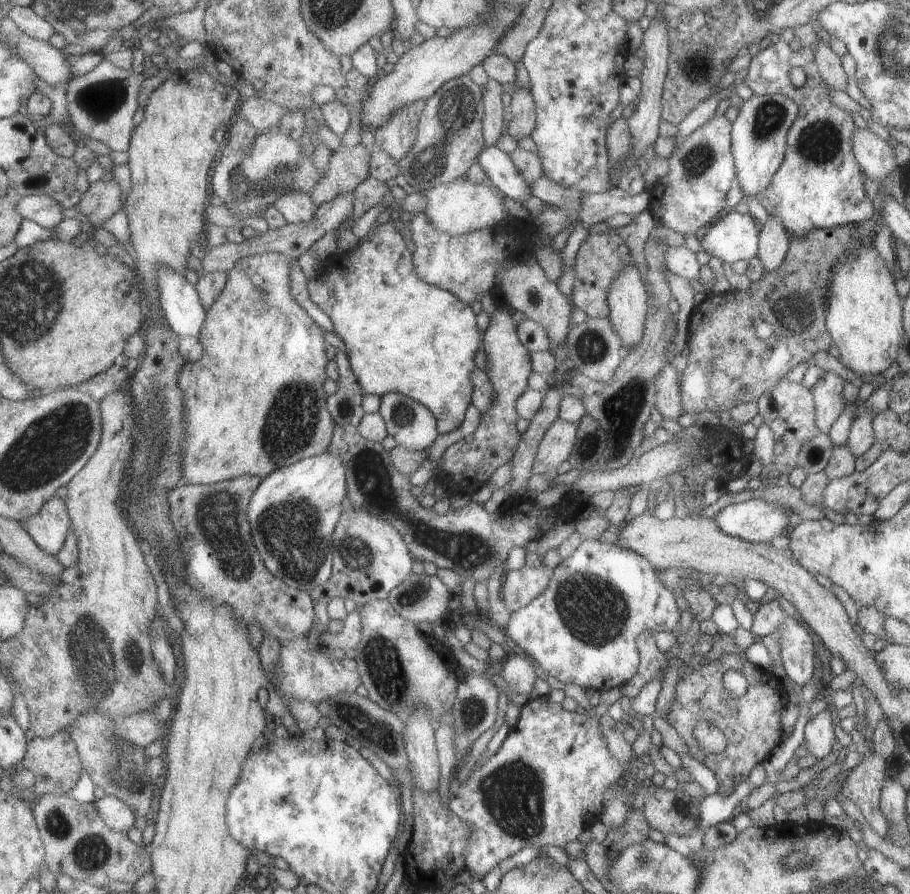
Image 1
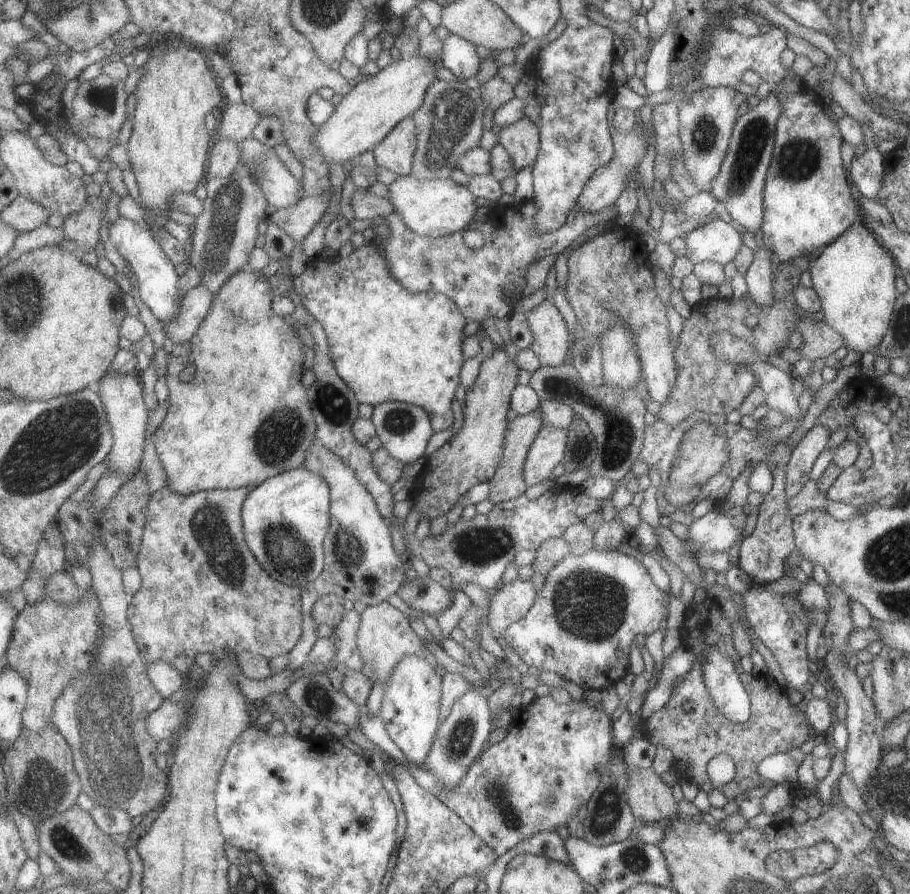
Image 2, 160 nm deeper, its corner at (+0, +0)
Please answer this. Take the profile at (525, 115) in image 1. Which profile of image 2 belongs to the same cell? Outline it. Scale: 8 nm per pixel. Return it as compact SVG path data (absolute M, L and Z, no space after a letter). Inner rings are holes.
M523 116L517 122L501 127L497 143L509 155L516 173L535 162L538 153L538 131Z

